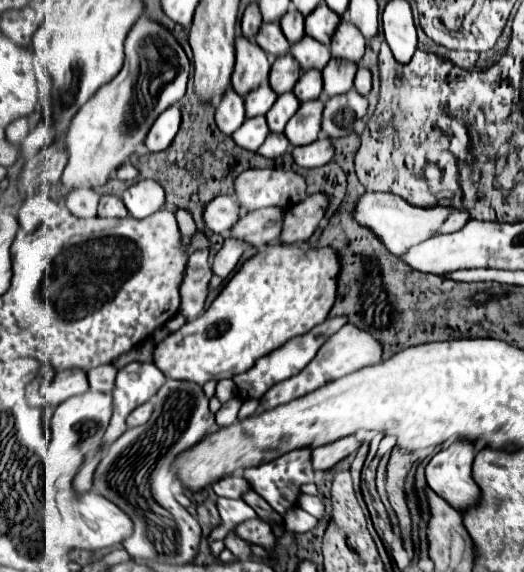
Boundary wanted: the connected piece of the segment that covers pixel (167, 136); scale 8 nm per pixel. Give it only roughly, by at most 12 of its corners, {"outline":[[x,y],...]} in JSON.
{"outline":[[179,106],[167,108],[147,134],[149,152],[167,150],[179,132]]}

